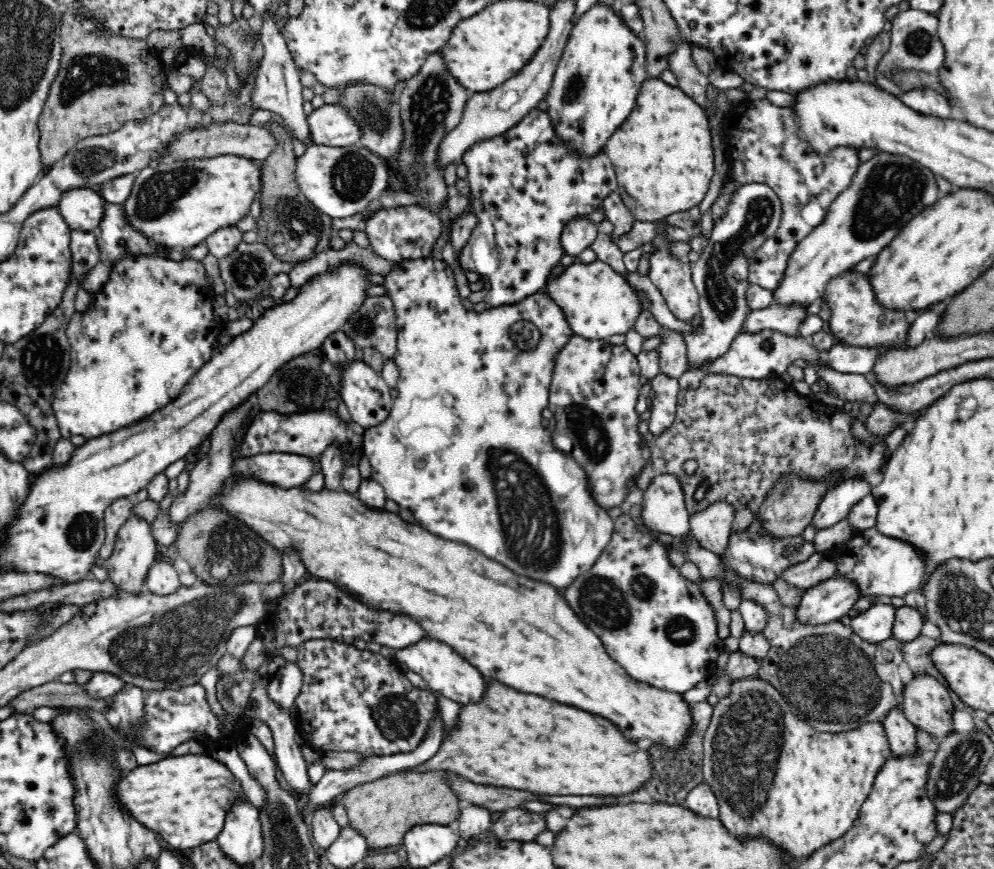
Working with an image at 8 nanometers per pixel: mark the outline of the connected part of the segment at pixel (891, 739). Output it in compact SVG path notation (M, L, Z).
M902 707L892 708L882 722L885 728L892 756L916 756L920 752L917 742L917 728L902 712Z

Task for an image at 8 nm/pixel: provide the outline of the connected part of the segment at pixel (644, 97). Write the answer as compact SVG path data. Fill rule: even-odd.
M648 77L641 86L640 92L636 99L636 106L632 110L632 114L626 118L626 122L610 136L610 140L606 142L606 148L603 153L608 154L608 158L612 160L614 164L614 170L616 170L616 176L618 176L618 192L624 202L624 205L630 209L635 219L640 222L656 222L662 219L666 219L666 216L675 214L676 212L684 212L684 210L690 210L694 206L698 206L708 188L710 188L710 182L712 182L712 176L714 176L714 150L712 150L712 138L714 133L710 134L710 126L708 126L708 118L706 118L706 112L692 100L688 98L688 95L680 88L671 86L662 79L656 77Z

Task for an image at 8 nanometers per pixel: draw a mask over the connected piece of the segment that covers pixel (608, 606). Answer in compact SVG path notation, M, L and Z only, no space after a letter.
M628 513L614 518L614 532L599 559L567 589L563 598L580 620L600 637L608 654L640 683L680 695L695 688L702 680L714 676L724 640L718 637L714 609L700 591L698 583L680 575L670 563L670 547L649 534L642 534Z

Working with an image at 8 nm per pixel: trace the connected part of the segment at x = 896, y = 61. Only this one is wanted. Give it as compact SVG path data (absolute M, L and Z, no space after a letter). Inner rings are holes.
M908 9L896 14L891 23L891 31L889 32L891 43L887 52L879 60L876 70L892 81L900 69L937 74L937 70L941 69L945 59L945 50L937 31L939 25L937 15L923 10Z

